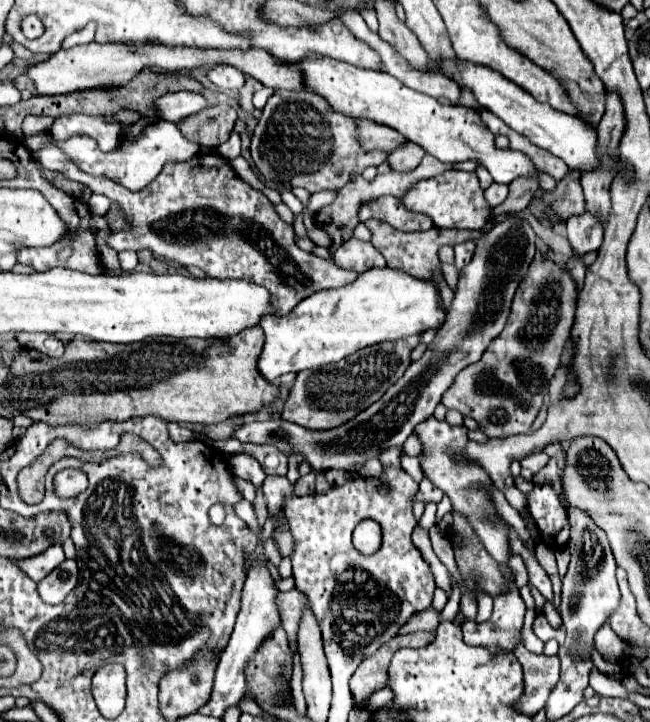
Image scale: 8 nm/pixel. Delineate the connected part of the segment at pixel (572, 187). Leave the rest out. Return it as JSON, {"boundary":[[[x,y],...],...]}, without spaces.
{"boundary":[[[569,169],[569,173],[563,179],[559,179],[557,189],[543,197],[543,201],[551,205],[551,209],[555,211],[557,217],[567,219],[571,215],[583,213],[585,197],[583,197],[579,179],[581,179],[581,173],[577,169]]]}

